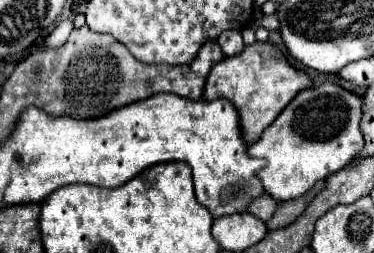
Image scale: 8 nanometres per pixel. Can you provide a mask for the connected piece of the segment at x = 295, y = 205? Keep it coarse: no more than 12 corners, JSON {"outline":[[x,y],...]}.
{"outline":[[324,181],[302,197],[280,203],[268,229],[280,229],[306,209],[306,205],[324,189]]}

